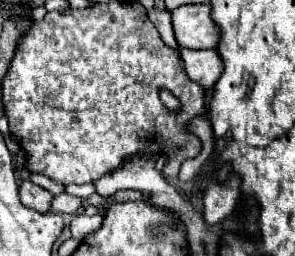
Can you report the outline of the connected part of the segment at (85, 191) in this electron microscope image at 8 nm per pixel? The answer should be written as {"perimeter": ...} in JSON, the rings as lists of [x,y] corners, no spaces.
{"perimeter":[[[89,182],[88,184],[82,184],[82,186],[66,186],[66,190],[64,190],[66,194],[72,194],[72,196],[82,196],[82,198],[88,198],[93,193],[96,192],[95,186],[93,182]]]}

